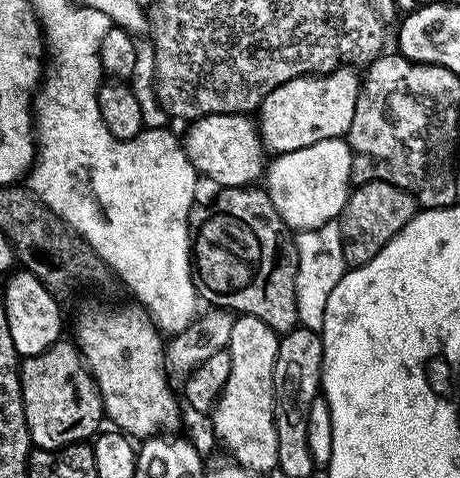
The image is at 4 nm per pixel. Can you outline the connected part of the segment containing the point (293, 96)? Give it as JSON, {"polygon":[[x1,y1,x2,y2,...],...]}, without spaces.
{"polygon":[[343,65,329,73,301,75,268,93,261,107,256,111,258,131,262,134,262,143,267,152,274,155,292,153,296,149,304,149,308,145,316,145,316,141,340,139,349,132,352,117,356,113,356,101,360,90,360,75,353,66]]}

